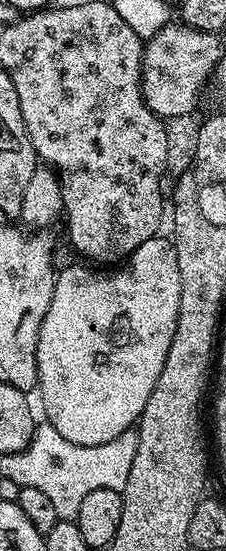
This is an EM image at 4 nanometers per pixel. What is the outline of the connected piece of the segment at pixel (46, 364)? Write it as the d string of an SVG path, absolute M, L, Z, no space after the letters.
M164 235L146 239L146 243L135 249L131 257L127 258L126 264L120 267L125 269L120 269L117 273L99 273L96 270L99 268L84 265L72 265L69 269L59 270L52 302L44 316L40 338L36 341L36 375L40 397L44 400L46 421L57 429L62 439L70 439L70 443L75 445L94 447L102 443L110 443L110 439L129 432L139 422L146 407L146 399L150 399L150 391L154 391L154 383L158 383L158 375L162 375L162 363L166 363L166 351L170 351L170 339L174 339L174 327L178 323L178 305L182 295L182 279L178 269L176 246L169 238L167 241Z

